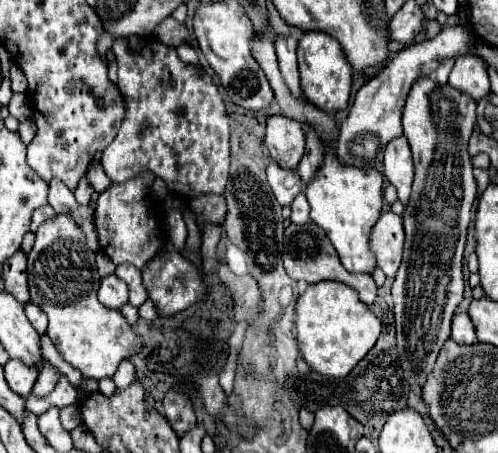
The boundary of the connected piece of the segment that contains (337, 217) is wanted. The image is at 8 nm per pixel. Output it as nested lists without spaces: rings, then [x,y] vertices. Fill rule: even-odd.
[[[326,153],[322,169],[316,173],[316,179],[304,191],[310,203],[310,221],[324,229],[344,269],[350,273],[372,275],[376,269],[376,257],[370,249],[370,233],[384,205],[382,183],[384,177],[376,169],[368,171],[358,167],[344,167],[334,153]]]

